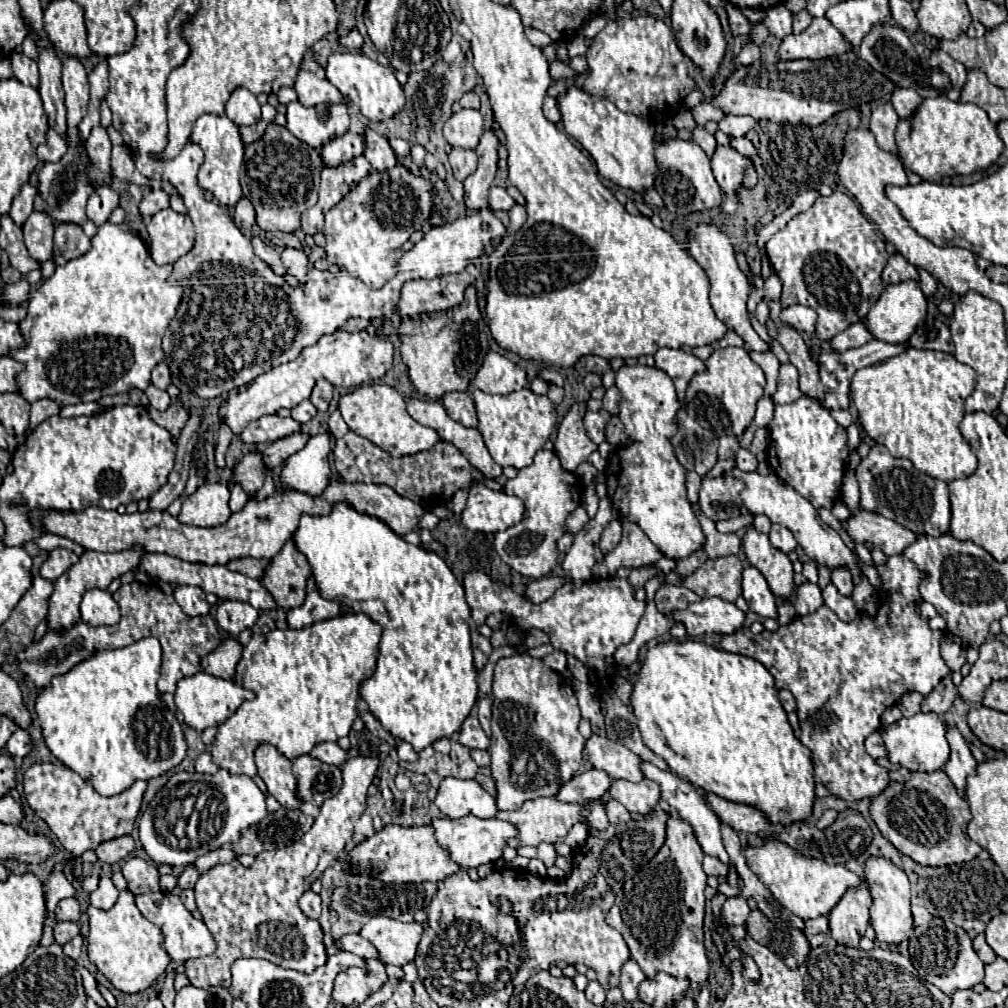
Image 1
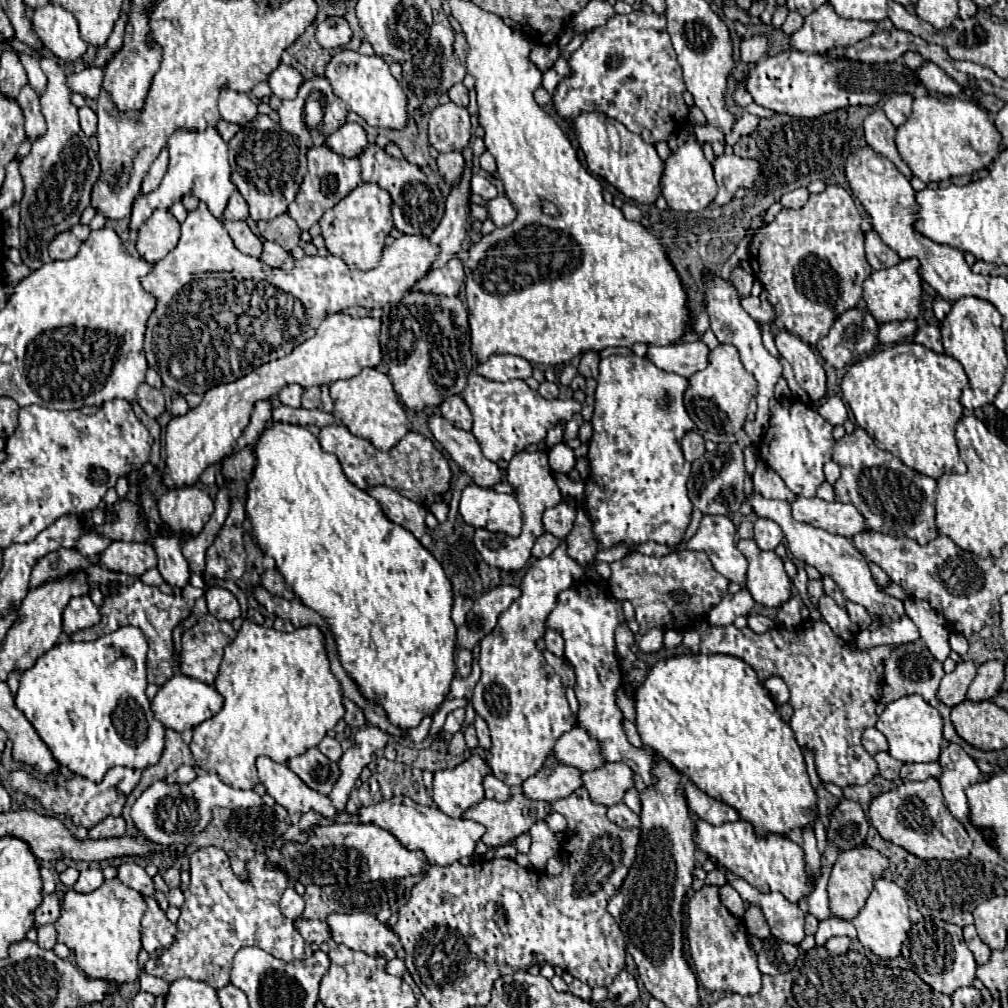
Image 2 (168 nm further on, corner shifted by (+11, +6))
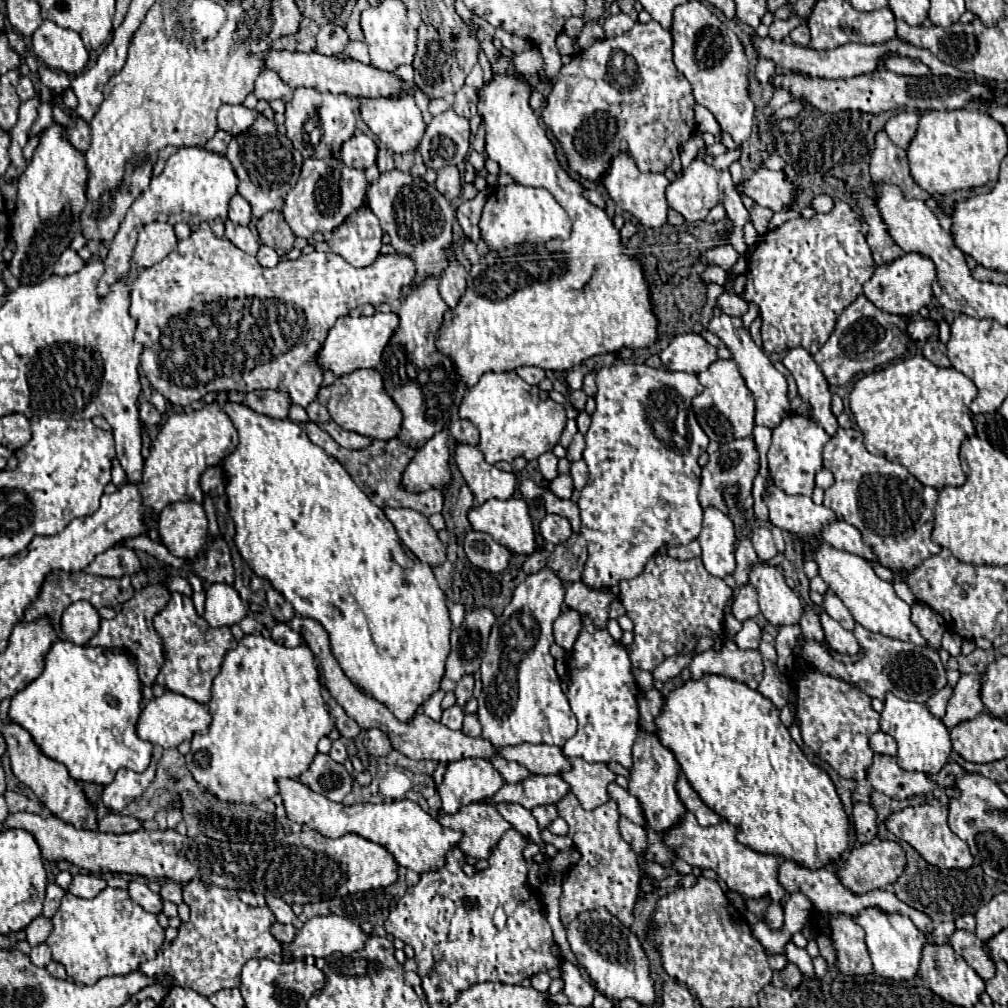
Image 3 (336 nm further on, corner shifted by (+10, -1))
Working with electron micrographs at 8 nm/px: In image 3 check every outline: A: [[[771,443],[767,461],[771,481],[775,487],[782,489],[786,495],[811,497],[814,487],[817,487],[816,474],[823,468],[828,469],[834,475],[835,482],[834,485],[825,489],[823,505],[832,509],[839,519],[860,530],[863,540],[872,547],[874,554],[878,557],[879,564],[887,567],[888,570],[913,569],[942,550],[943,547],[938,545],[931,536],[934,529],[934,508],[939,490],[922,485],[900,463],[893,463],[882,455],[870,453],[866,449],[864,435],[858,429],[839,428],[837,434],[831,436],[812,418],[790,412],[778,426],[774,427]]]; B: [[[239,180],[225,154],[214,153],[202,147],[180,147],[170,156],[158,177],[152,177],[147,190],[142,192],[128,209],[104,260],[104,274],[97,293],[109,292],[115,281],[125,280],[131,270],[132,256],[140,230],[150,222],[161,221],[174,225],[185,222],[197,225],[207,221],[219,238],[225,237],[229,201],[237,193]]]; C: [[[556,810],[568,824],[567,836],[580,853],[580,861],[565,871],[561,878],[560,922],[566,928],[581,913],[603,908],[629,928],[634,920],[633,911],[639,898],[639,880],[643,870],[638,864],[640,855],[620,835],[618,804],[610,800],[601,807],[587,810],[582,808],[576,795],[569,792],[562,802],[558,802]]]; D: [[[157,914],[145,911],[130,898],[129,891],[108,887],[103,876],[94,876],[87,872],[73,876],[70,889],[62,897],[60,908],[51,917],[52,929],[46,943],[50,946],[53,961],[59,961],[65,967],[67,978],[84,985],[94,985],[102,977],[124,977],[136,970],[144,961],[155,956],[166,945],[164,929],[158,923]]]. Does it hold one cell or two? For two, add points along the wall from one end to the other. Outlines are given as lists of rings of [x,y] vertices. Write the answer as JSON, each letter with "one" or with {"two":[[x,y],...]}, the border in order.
{"A":{"two":[[832,436],[822,449],[823,467]]},"B":"one","C":"one","D":{"two":[[106,885],[91,898],[76,896],[68,891]]}}

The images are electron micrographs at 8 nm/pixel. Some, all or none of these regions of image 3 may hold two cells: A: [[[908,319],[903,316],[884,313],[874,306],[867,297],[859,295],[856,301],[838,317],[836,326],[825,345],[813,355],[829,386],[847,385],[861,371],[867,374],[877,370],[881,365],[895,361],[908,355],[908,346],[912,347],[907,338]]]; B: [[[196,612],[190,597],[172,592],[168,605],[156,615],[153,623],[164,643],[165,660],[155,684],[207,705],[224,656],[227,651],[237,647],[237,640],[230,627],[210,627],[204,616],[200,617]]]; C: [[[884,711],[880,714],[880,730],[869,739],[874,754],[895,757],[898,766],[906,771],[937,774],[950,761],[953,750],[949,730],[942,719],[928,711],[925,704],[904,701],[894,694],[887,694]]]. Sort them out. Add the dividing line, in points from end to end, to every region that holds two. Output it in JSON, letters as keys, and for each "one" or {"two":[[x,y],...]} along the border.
{"A":"one","B":"one","C":{"two":[[880,730],[887,733],[895,742],[895,756]]}}

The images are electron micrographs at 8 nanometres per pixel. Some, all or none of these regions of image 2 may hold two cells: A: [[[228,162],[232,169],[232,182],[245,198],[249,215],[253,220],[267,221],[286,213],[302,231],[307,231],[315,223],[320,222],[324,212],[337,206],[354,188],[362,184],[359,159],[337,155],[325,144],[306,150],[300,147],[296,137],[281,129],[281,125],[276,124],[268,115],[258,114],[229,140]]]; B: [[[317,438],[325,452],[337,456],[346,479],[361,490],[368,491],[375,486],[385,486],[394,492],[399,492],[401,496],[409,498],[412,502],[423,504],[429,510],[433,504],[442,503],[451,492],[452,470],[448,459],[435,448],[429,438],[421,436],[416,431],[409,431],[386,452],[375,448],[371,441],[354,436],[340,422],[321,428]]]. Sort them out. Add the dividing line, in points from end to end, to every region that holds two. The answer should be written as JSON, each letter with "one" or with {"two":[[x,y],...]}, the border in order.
{"A":{"two":[[307,150],[305,152],[307,165],[304,176],[294,198],[287,205],[286,212]]},"B":"one"}

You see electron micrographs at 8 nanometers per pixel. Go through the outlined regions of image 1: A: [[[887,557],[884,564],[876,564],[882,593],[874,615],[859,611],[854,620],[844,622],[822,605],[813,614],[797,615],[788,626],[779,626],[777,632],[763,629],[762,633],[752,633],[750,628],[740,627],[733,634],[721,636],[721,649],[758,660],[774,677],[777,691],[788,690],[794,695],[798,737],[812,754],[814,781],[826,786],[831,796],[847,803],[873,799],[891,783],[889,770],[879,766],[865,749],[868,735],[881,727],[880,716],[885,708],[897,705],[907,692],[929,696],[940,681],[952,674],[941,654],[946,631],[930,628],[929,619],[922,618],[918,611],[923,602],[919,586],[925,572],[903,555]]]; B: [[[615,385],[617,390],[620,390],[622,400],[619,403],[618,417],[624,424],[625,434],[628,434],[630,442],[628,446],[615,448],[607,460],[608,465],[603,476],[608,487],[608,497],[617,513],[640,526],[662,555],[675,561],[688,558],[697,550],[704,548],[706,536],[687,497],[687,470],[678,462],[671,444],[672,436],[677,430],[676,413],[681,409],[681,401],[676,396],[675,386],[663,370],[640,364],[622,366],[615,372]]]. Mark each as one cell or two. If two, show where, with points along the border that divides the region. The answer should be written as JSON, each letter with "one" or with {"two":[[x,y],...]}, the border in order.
{"A":"one","B":"one"}

